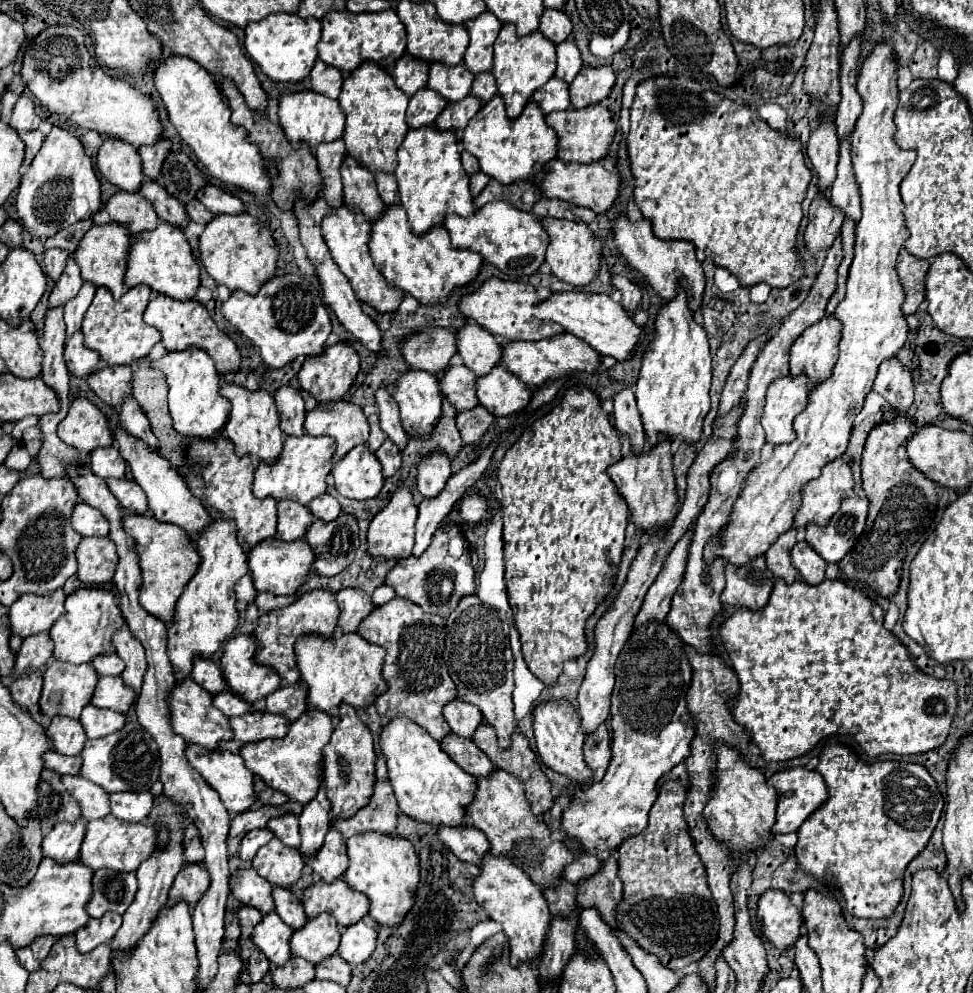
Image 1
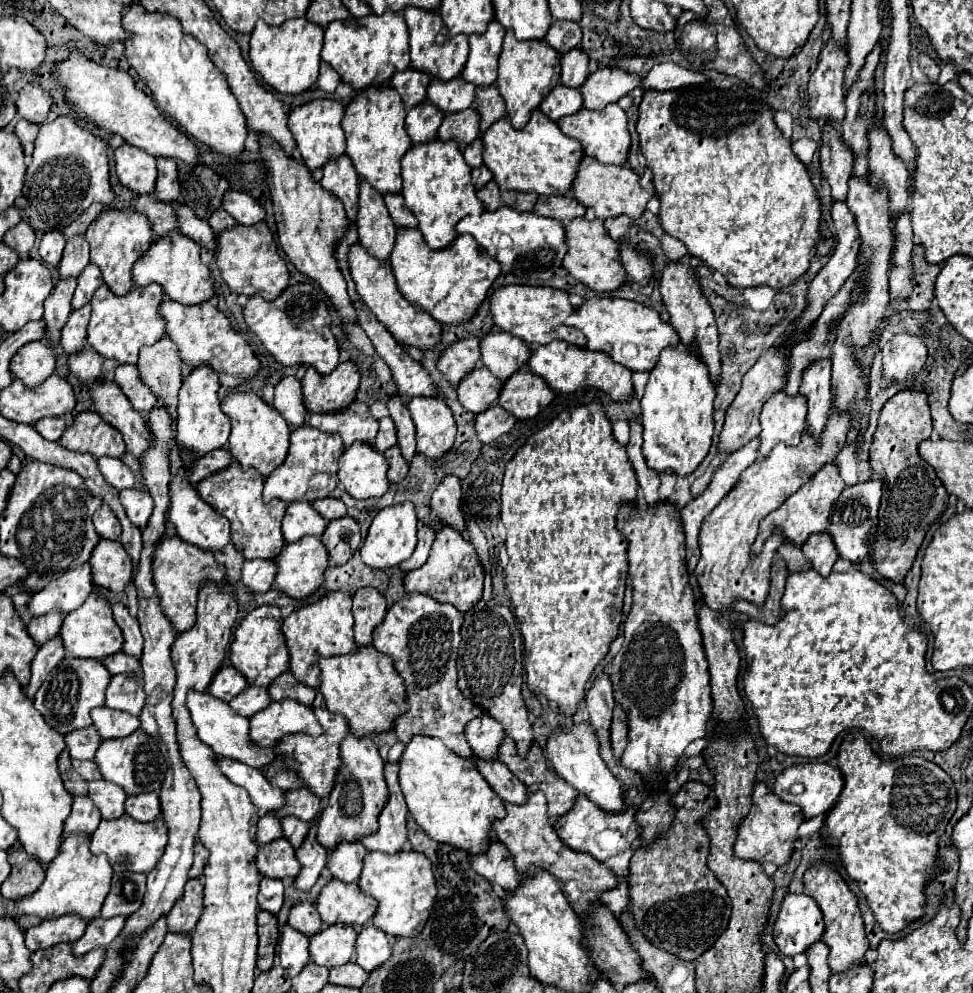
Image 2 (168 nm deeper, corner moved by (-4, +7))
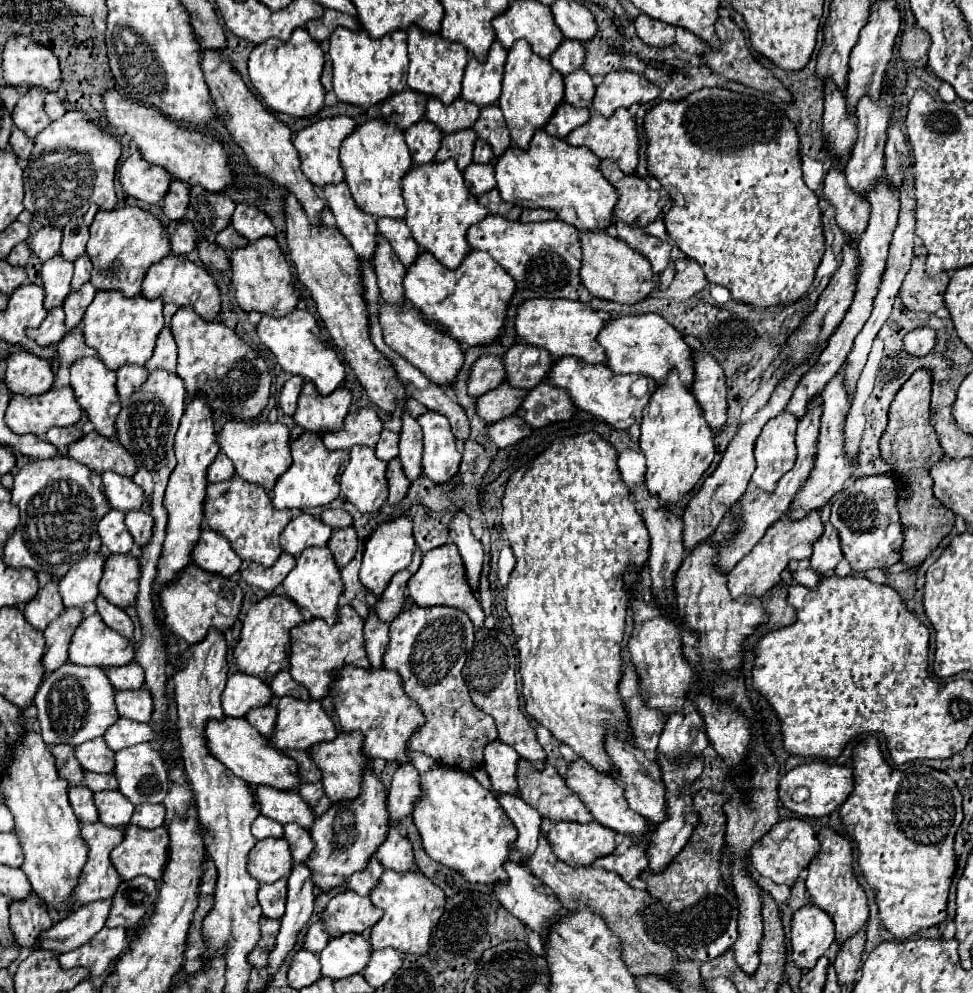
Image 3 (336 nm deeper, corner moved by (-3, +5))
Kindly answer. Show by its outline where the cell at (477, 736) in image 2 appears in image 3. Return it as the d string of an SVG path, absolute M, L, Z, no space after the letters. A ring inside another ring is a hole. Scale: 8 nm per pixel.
M492 740L488 746L484 746L484 770L488 772L492 780L492 792L494 794L516 794L516 762L518 754L510 744L504 744L502 740Z

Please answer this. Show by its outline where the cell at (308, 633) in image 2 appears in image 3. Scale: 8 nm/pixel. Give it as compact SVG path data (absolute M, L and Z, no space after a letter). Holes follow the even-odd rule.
M350 604L338 606L338 620L336 624L326 624L324 620L312 618L302 622L290 630L290 674L302 686L308 688L312 700L320 700L328 696L328 688L334 680L334 672L346 664L370 668L370 662L364 652L364 638L362 638L362 624L364 620L354 612Z

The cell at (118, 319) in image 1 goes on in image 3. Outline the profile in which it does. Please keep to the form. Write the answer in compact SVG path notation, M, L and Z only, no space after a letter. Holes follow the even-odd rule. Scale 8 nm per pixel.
M98 290L82 320L84 340L88 346L96 348L102 362L110 370L118 370L124 364L144 366L146 360L150 360L150 356L154 352L156 336L164 328L162 306L164 306L164 302L160 298L148 300L142 294L126 298L126 296L122 296L122 292Z

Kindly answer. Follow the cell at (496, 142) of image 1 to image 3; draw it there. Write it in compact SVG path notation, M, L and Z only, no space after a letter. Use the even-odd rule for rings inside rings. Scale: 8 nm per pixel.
M542 128L534 132L530 148L522 150L510 146L504 156L494 162L498 190L504 202L524 208L550 208L558 212L558 218L580 228L594 230L612 224L610 216L618 200L616 190L600 172L600 160L588 152L588 148L570 146L566 140L548 136Z

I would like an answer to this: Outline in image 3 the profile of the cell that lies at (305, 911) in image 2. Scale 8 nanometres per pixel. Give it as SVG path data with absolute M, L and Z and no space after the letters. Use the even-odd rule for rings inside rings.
M318 920L318 922L310 924L310 928L306 930L306 936L304 936L304 948L310 950L310 952L314 952L314 954L320 954L322 948L326 946L328 938L330 938L330 934L326 932L324 922Z

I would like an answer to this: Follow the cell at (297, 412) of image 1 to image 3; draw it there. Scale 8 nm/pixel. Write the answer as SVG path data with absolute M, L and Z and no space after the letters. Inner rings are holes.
M292 376L290 380L286 380L282 392L280 392L280 408L286 416L294 416L294 410L296 410L296 400L298 400L298 394L302 390L302 384L304 384L304 378L302 376Z

